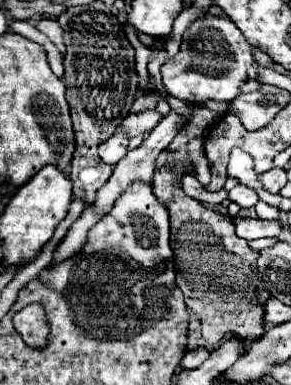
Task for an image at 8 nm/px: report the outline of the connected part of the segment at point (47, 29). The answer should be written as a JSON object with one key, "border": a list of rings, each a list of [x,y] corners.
{"border":[[[42,19],[36,24],[36,28],[48,36],[60,52],[64,52],[63,30],[56,20]]]}

